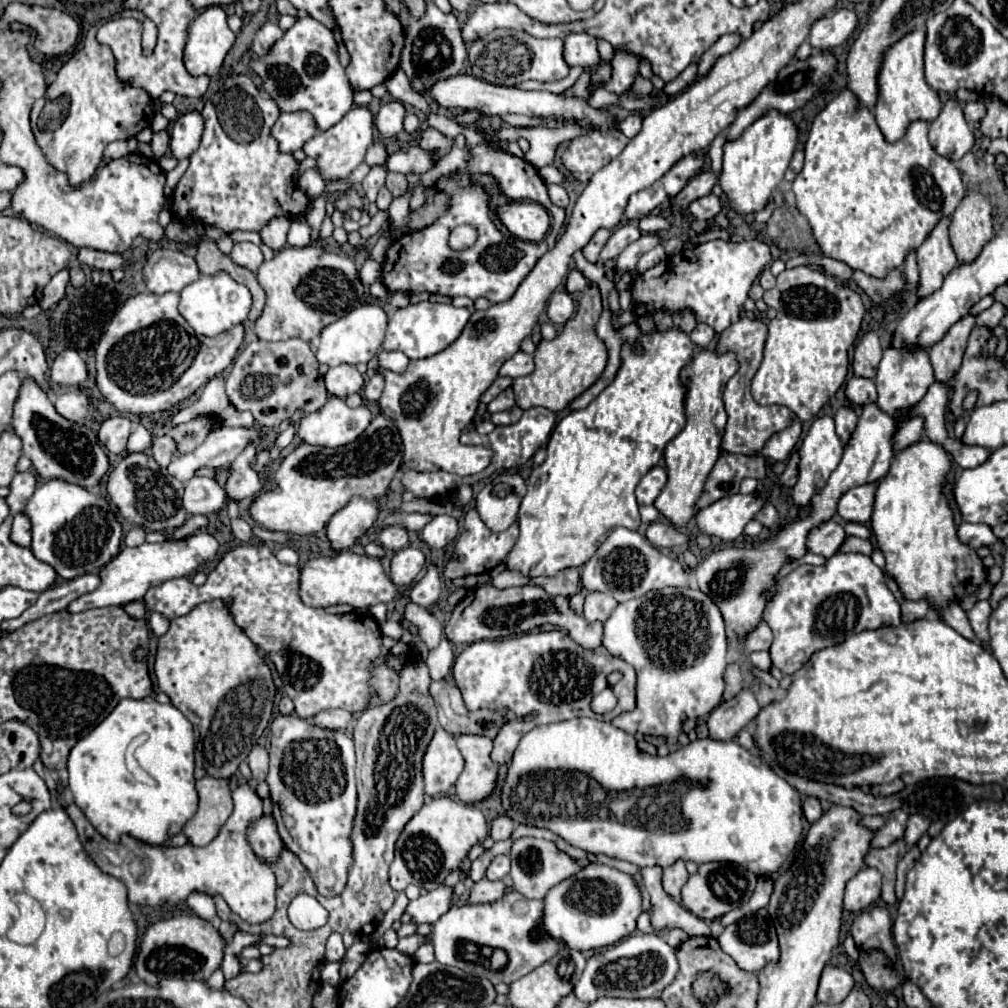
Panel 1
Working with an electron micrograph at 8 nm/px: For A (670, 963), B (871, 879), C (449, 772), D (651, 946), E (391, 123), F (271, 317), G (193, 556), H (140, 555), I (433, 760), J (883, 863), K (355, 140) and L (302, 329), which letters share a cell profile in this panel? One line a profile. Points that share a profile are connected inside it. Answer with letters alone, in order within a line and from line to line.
A D
B
C I
E
F L
G H
J
K

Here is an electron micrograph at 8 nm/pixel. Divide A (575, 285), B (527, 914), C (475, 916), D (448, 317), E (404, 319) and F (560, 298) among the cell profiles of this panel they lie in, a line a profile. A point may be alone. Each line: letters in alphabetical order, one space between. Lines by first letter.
A
B C
D E
F

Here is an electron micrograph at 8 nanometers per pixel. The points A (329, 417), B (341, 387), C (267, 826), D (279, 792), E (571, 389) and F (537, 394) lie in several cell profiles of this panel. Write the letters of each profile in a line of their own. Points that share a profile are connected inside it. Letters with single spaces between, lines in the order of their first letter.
A
B
C
D
E F

